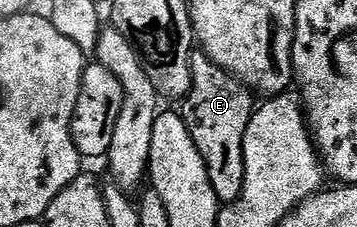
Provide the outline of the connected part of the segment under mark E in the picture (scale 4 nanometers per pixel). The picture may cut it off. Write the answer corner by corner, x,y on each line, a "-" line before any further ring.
203,51
193,52
191,60
192,86
188,96
182,101
182,106
184,106
182,116
190,131
190,139
194,139
194,143
206,163
206,171
210,175
214,195
220,200
221,206
225,206
238,200
242,195
242,187
244,186
244,136
254,112
254,104
252,105
254,97
247,85
243,85
232,74
214,64

